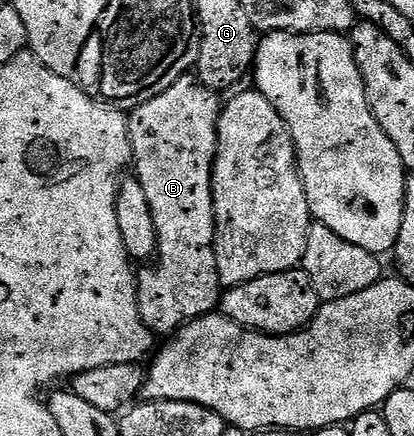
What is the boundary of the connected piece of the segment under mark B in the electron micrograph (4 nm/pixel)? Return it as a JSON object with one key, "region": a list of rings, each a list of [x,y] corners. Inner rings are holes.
{"region":[[[185,74],[162,94],[135,105],[128,116],[128,137],[132,143],[135,179],[146,190],[150,214],[154,214],[156,255],[151,266],[139,269],[136,277],[138,310],[153,334],[171,334],[199,316],[217,311],[222,299],[222,281],[216,271],[216,215],[212,197],[212,164],[216,160],[216,127],[222,100],[195,75]]]}

